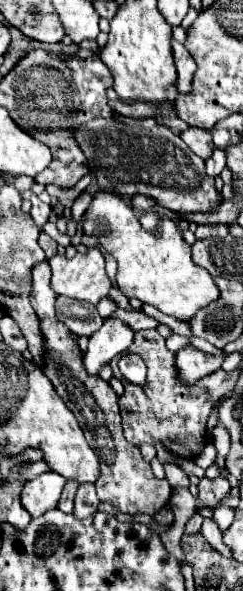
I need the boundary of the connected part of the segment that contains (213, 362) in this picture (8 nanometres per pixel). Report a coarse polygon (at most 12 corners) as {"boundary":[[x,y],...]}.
{"boundary":[[186,345],[176,351],[176,377],[194,385],[218,371],[214,357]]}

